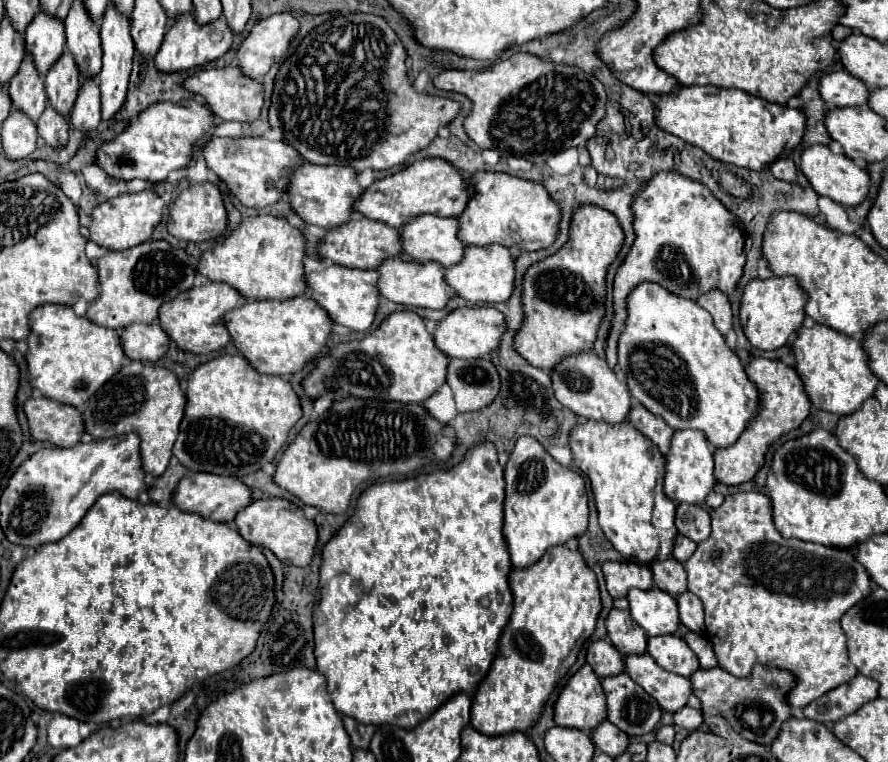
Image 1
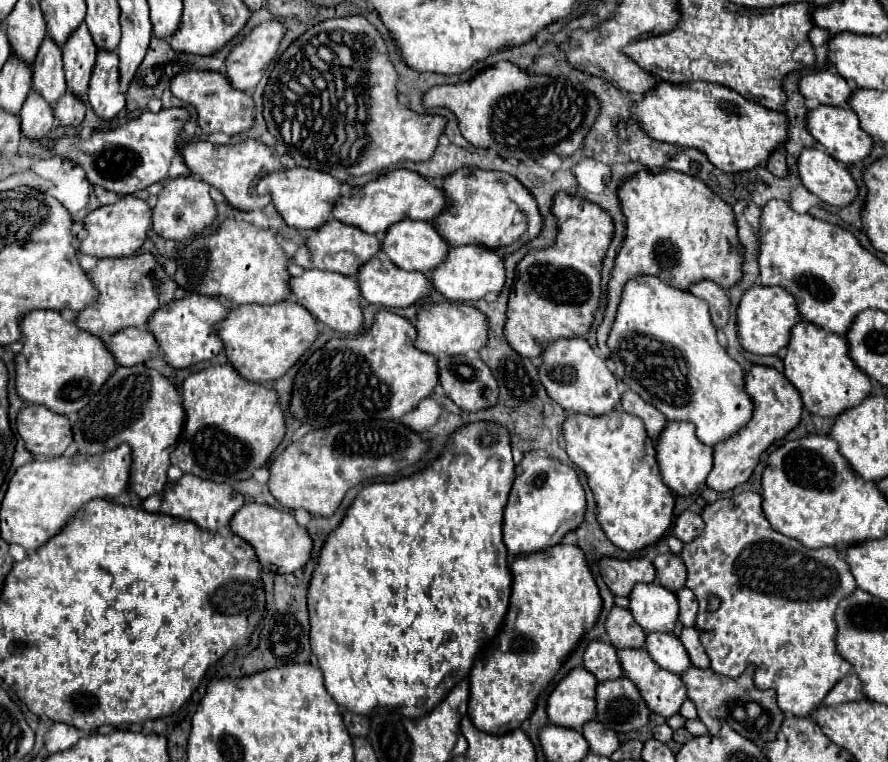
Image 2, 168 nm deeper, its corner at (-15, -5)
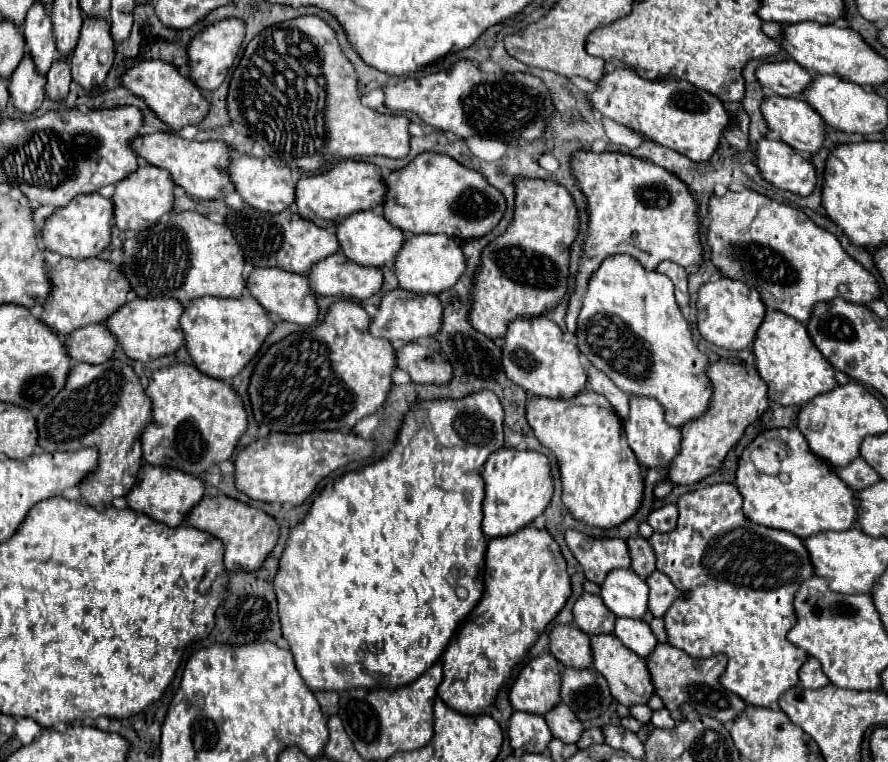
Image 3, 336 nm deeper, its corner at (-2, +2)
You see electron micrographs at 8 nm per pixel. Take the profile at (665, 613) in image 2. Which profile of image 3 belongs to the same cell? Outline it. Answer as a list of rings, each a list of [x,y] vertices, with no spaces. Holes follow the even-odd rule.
[[[611,570],[607,572],[601,588],[603,604],[615,614],[615,616],[627,616],[627,618],[643,618],[647,612],[647,596],[649,588],[645,580],[635,576],[631,570]]]

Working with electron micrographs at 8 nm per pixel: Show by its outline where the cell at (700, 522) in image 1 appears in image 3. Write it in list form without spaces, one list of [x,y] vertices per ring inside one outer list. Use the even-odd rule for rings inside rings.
[[[665,504],[665,506],[661,506],[661,508],[657,508],[657,510],[653,510],[653,512],[649,514],[647,524],[649,524],[655,532],[669,532],[671,528],[675,528],[677,516],[679,516],[679,512],[677,512],[675,504]]]

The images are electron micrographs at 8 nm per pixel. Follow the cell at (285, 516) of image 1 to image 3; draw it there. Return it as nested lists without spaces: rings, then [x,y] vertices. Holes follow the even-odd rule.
[[[223,494],[203,496],[203,500],[197,502],[195,508],[191,508],[185,522],[197,530],[213,534],[215,538],[219,538],[223,542],[223,546],[225,546],[223,562],[225,562],[225,568],[229,572],[233,572],[233,570],[243,570],[243,572],[257,570],[263,564],[263,560],[269,556],[273,546],[277,544],[277,536],[279,536],[279,526],[269,514],[265,514],[263,510],[251,508],[239,500],[227,498]]]

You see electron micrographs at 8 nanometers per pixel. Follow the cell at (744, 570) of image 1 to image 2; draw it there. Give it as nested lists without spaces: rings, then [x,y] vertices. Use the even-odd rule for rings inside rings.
[[[754,491],[718,499],[704,509],[702,517],[706,529],[698,539],[684,545],[682,559],[688,569],[686,587],[694,591],[700,603],[696,629],[710,657],[712,671],[736,679],[750,663],[756,667],[756,687],[774,689],[778,707],[784,713],[810,717],[810,713],[822,705],[828,691],[844,679],[844,675],[852,673],[852,665],[836,653],[834,619],[840,599],[856,591],[856,581],[852,579],[852,571],[848,571],[846,559],[832,547],[808,549],[800,541],[774,531],[762,511],[762,497]],[[712,595],[720,599],[716,611],[708,611],[708,599]]]

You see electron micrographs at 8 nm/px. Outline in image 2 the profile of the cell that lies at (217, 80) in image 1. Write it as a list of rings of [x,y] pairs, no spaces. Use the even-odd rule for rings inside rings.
[[[184,71],[178,73],[172,83],[170,91],[174,97],[192,103],[198,109],[198,123],[202,129],[206,129],[210,135],[212,133],[226,133],[226,135],[238,135],[242,131],[252,129],[254,125],[254,99],[246,91],[240,91],[228,83],[228,77],[218,73],[218,71]]]

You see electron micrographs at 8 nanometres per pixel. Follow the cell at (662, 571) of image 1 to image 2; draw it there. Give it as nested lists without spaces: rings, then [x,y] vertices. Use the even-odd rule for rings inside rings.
[[[664,553],[664,555],[658,555],[654,559],[654,567],[656,567],[656,575],[660,579],[660,583],[670,589],[670,591],[678,591],[680,587],[686,585],[686,579],[688,579],[688,573],[686,573],[686,567],[684,567],[684,561],[674,555],[674,553]]]

